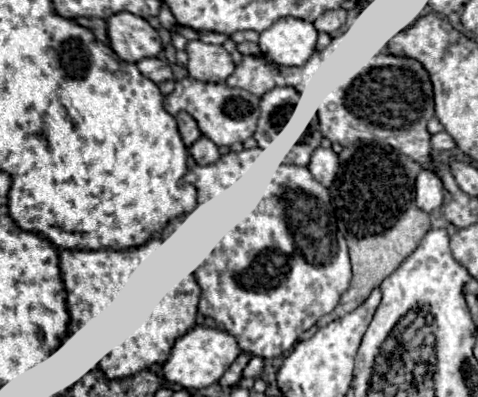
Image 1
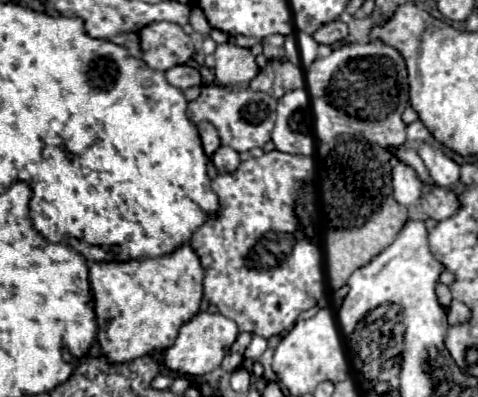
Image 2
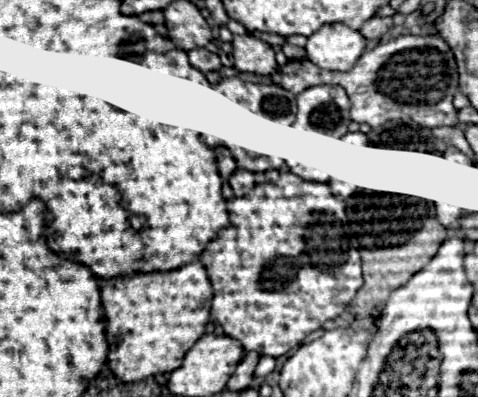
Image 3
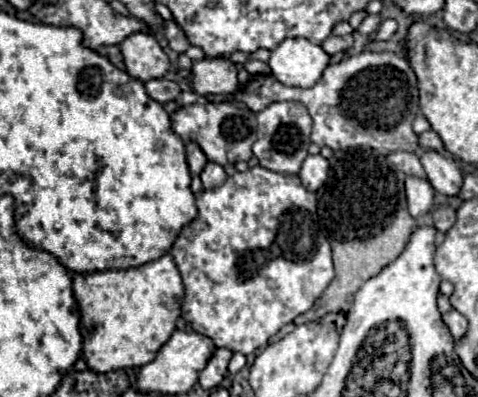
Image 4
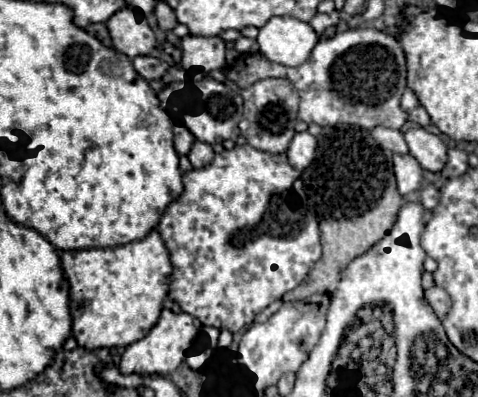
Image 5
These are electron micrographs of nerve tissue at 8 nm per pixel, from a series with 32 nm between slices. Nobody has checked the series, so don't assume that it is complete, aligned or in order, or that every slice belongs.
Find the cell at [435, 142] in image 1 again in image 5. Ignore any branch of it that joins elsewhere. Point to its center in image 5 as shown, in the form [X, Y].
[418, 116]

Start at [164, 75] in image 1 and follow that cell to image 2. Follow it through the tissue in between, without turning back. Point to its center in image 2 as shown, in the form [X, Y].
[183, 77]

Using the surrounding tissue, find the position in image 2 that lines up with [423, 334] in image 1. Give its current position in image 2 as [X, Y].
[393, 326]

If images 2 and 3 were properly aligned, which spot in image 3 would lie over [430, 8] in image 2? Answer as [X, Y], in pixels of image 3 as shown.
[476, 3]

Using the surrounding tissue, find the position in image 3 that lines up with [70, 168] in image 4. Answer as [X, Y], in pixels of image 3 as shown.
[101, 174]

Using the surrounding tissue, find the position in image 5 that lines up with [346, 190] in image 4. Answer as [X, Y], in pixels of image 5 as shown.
[332, 168]

